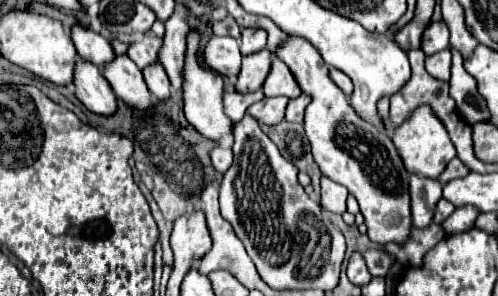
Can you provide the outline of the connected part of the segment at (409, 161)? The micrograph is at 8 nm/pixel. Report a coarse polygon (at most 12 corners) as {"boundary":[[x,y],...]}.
{"boundary":[[420,105],[392,141],[406,169],[436,179],[456,149]]}

